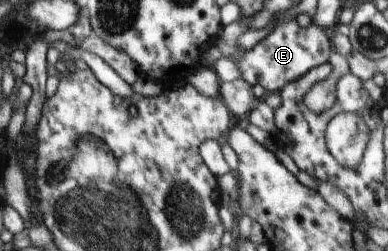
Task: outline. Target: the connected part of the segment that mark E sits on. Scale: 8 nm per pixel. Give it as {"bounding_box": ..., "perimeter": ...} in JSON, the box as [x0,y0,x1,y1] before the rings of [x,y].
{"bounding_box":[236,18,337,94],"perimeter":[[[296,18],[290,22],[280,23],[256,46],[246,47],[236,65],[241,71],[241,78],[249,85],[261,85],[267,94],[280,92],[289,82],[298,80],[317,66],[328,63],[331,50],[337,50],[337,42],[333,42],[334,30],[321,26],[321,22],[312,22],[307,28],[301,28]]]}

